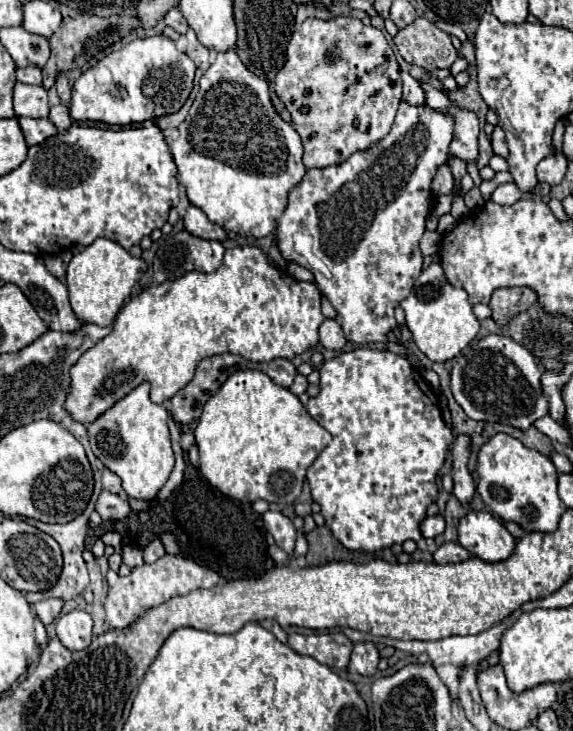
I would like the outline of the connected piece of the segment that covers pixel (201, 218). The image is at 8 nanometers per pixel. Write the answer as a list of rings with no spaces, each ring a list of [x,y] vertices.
[[[191,205],[187,209],[183,221],[185,221],[185,229],[191,231],[191,235],[199,235],[201,239],[219,239],[219,241],[227,239],[225,229],[219,227],[219,225],[215,225],[215,223],[211,223],[207,219],[207,215],[199,207]]]

